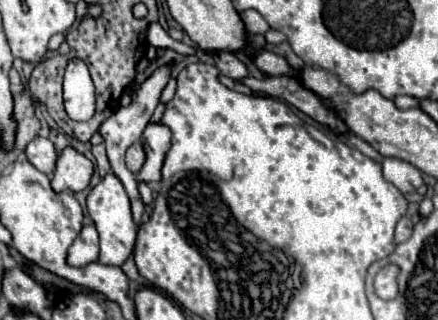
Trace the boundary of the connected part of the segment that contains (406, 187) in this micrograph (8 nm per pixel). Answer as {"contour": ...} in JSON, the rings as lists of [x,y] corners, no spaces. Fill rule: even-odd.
{"contour":[[[384,159],[382,169],[384,179],[398,187],[402,193],[412,193],[422,185],[422,173],[402,159]]]}

